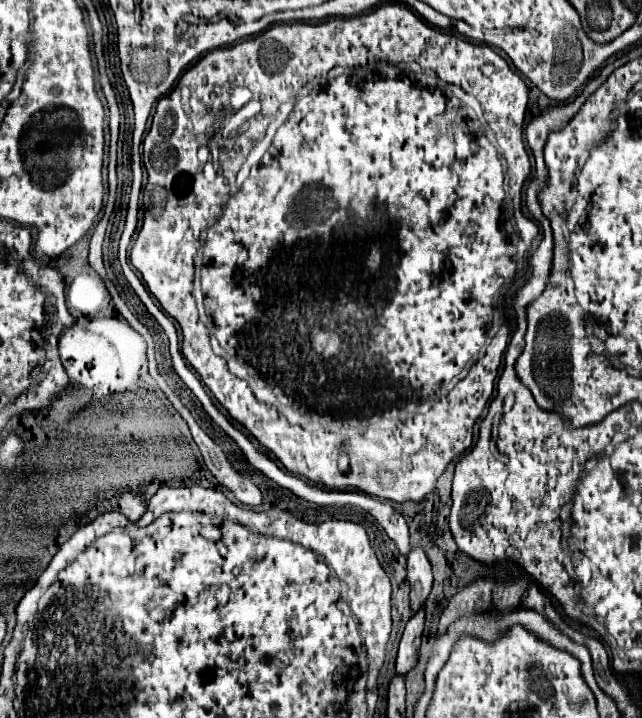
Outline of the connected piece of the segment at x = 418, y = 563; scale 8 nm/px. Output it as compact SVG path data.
M414 548L408 556L408 580L410 580L410 608L412 614L424 608L424 602L432 590L432 570L422 548Z

